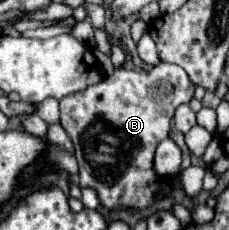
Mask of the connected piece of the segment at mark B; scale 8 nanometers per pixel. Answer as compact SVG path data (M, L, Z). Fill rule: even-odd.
M114 41L110 43L110 59L116 67L114 75L106 77L98 85L88 87L82 93L68 95L60 101L60 125L66 129L76 149L76 159L80 165L80 187L94 187L106 209L144 209L154 203L152 195L156 191L170 191L166 187L166 181L158 179L152 171L152 159L156 145L168 137L170 121L174 117L176 107L182 103L190 103L196 85L188 79L182 67L170 63L158 63L150 73L124 69L122 47Z

